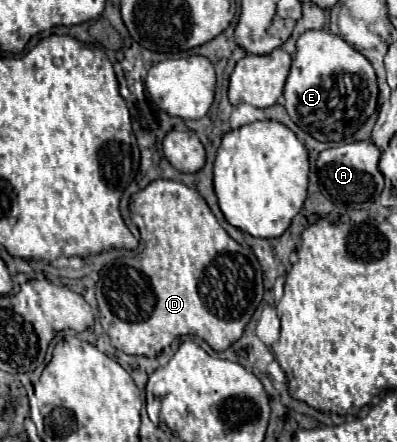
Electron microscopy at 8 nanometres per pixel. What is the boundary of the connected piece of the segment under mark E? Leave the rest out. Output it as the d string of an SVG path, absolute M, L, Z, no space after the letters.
M326 30L304 32L296 46L296 58L284 86L288 116L320 142L342 142L354 136L376 110L378 84L372 64L340 36Z

